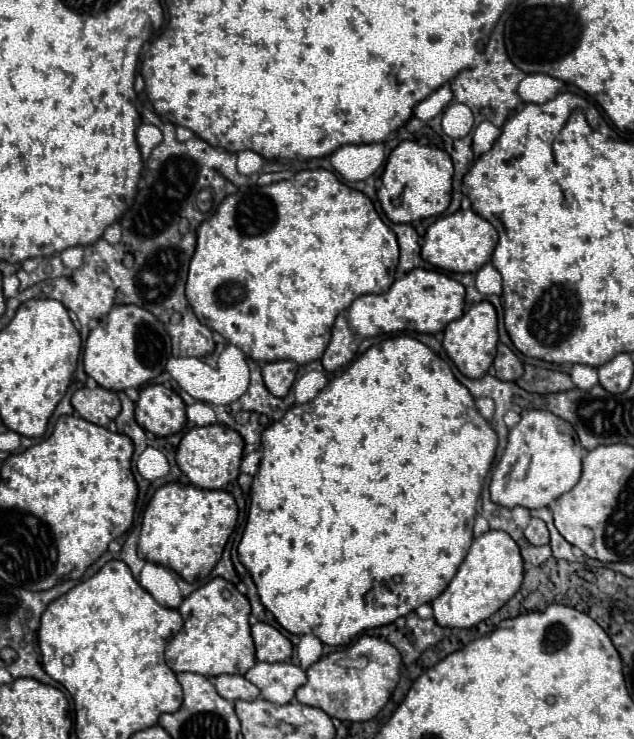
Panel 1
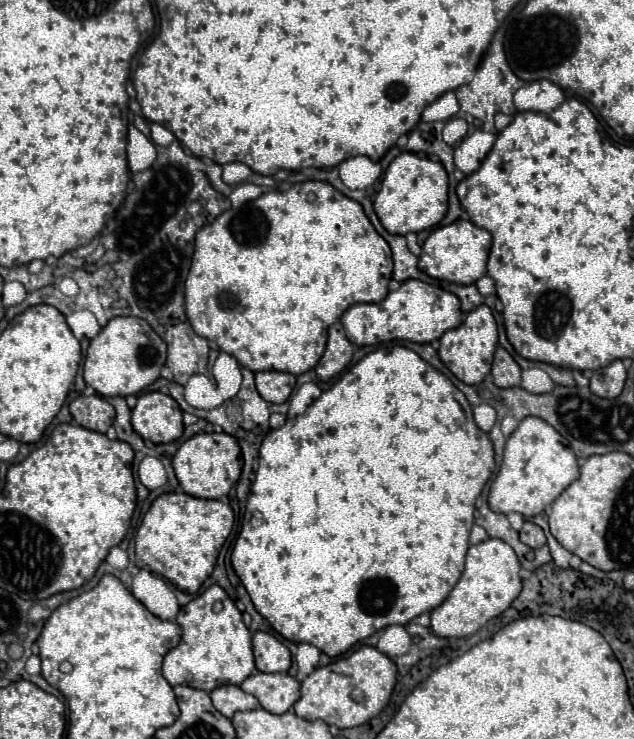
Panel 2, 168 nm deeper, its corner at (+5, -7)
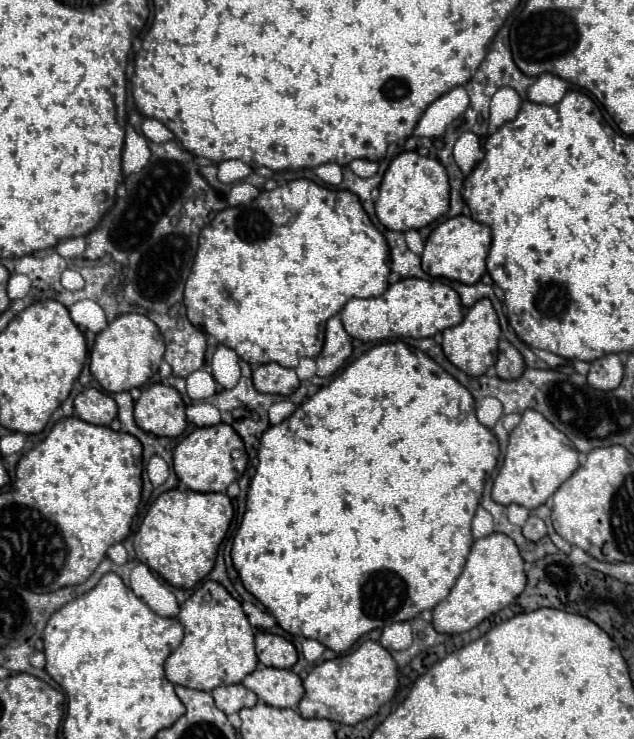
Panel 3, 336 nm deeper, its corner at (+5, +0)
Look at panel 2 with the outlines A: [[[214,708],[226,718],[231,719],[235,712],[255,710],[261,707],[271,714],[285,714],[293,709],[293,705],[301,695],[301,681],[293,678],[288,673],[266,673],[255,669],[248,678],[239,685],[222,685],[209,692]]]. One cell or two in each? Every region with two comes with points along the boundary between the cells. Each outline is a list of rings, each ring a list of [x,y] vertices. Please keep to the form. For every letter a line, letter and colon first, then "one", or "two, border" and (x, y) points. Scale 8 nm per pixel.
A: two, border (239, 684), (251, 694), (261, 706)

